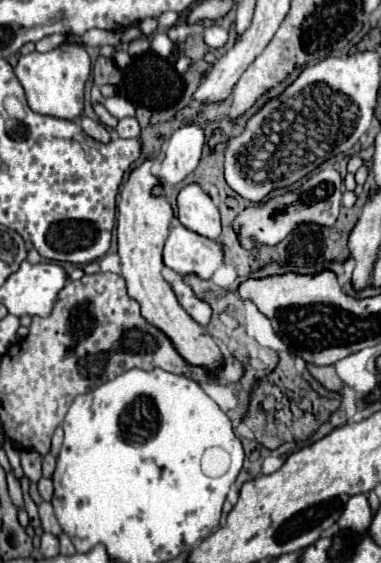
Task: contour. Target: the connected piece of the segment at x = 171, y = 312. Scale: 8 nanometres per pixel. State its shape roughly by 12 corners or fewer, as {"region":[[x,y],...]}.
{"region":[[143,160],[121,188],[127,292],[191,366],[225,356],[163,278],[173,208]]}

